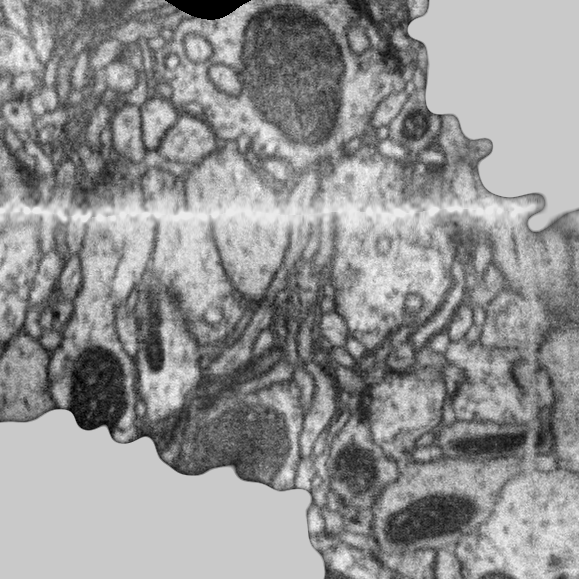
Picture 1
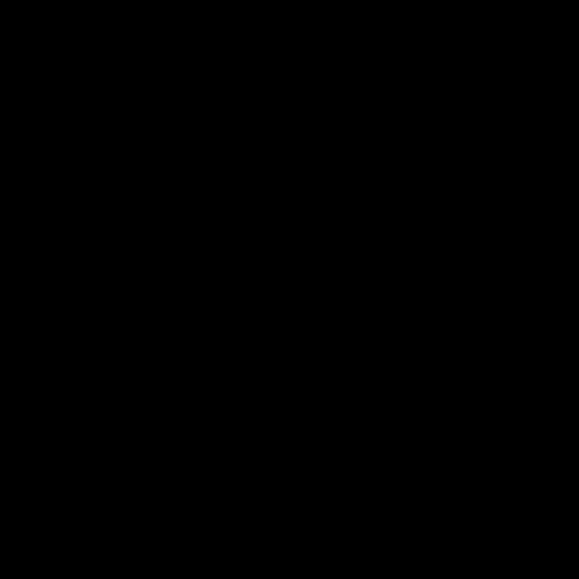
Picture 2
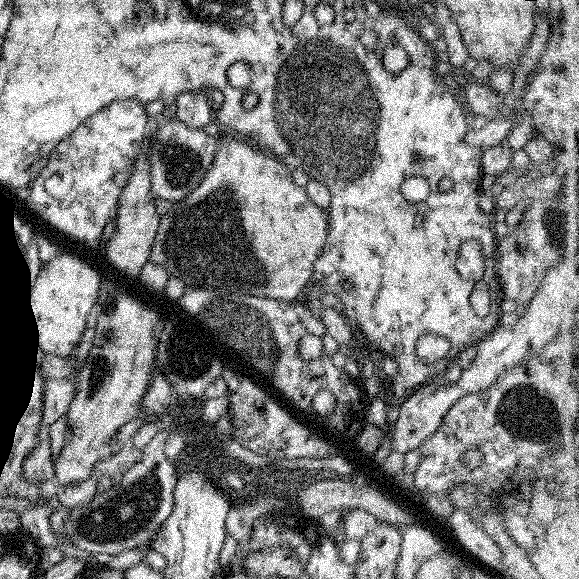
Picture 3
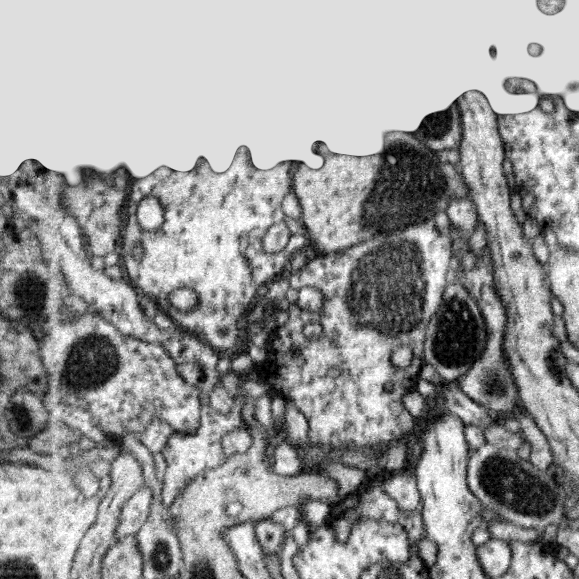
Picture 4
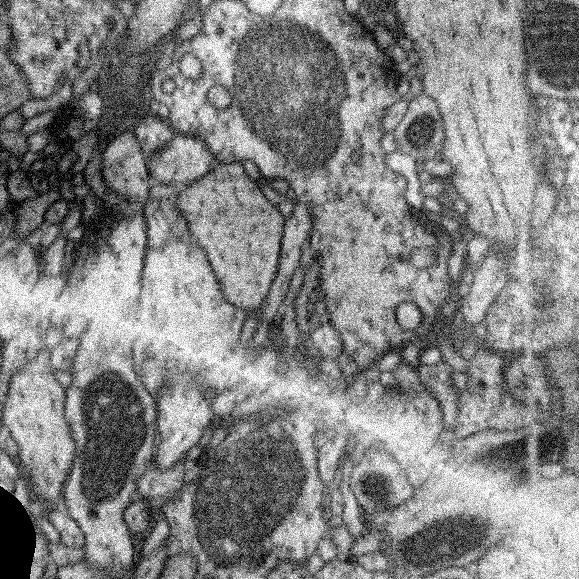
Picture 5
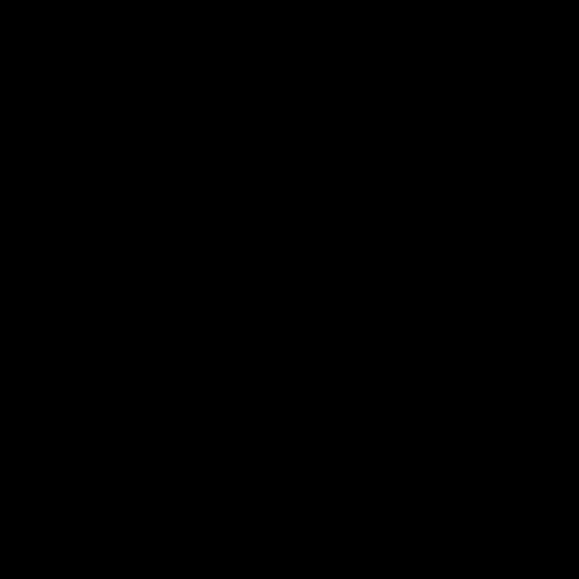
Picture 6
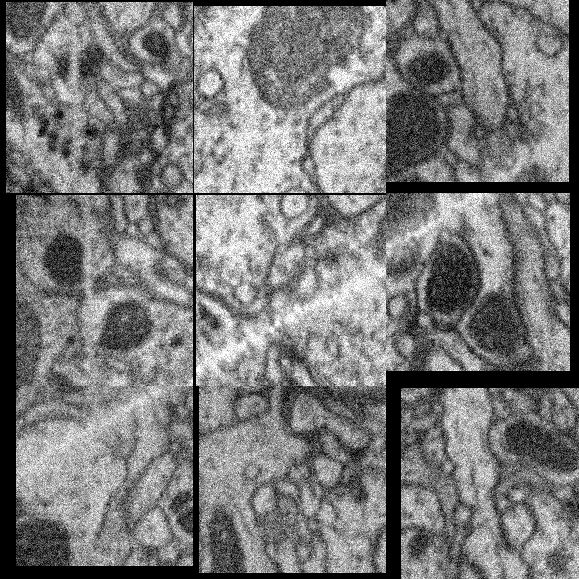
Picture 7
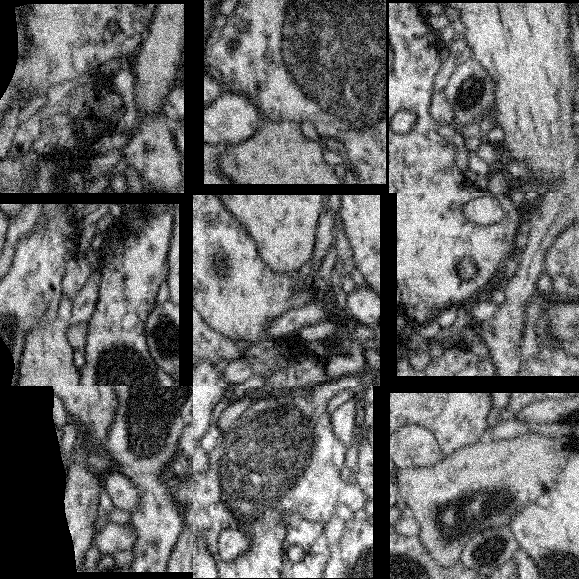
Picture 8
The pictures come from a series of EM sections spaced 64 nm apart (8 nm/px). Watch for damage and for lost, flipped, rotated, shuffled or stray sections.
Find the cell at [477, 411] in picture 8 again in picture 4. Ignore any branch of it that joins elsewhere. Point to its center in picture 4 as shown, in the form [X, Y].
[186, 454]

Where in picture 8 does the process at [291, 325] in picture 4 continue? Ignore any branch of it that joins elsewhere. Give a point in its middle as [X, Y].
[218, 268]

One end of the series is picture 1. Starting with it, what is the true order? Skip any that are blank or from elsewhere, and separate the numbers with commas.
1, 5, 8, 7, 4, 3

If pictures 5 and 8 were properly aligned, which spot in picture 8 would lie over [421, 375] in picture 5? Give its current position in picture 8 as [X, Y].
[480, 330]

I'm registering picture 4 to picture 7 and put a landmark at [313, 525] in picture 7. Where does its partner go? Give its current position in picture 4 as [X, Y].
[294, 567]

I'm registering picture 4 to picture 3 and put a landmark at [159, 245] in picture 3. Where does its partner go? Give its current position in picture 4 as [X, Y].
[457, 190]

